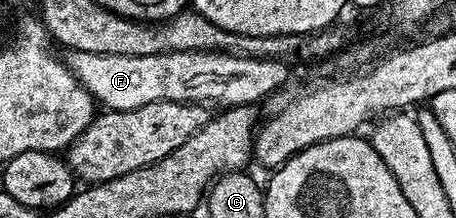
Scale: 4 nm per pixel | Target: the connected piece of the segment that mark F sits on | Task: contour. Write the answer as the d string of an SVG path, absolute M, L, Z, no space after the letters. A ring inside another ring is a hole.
M69 51L67 57L67 66L72 71L74 77L85 86L85 90L93 96L94 100L102 108L110 111L126 111L127 109L139 109L143 105L151 105L155 101L179 101L180 103L200 103L202 105L214 105L221 103L222 108L235 106L247 106L249 104L260 104L260 99L268 97L272 91L277 91L289 79L288 62L280 59L256 59L246 55L232 55L226 51L172 51L171 53L159 53L158 55L108 55L107 53L83 53L82 51Z

